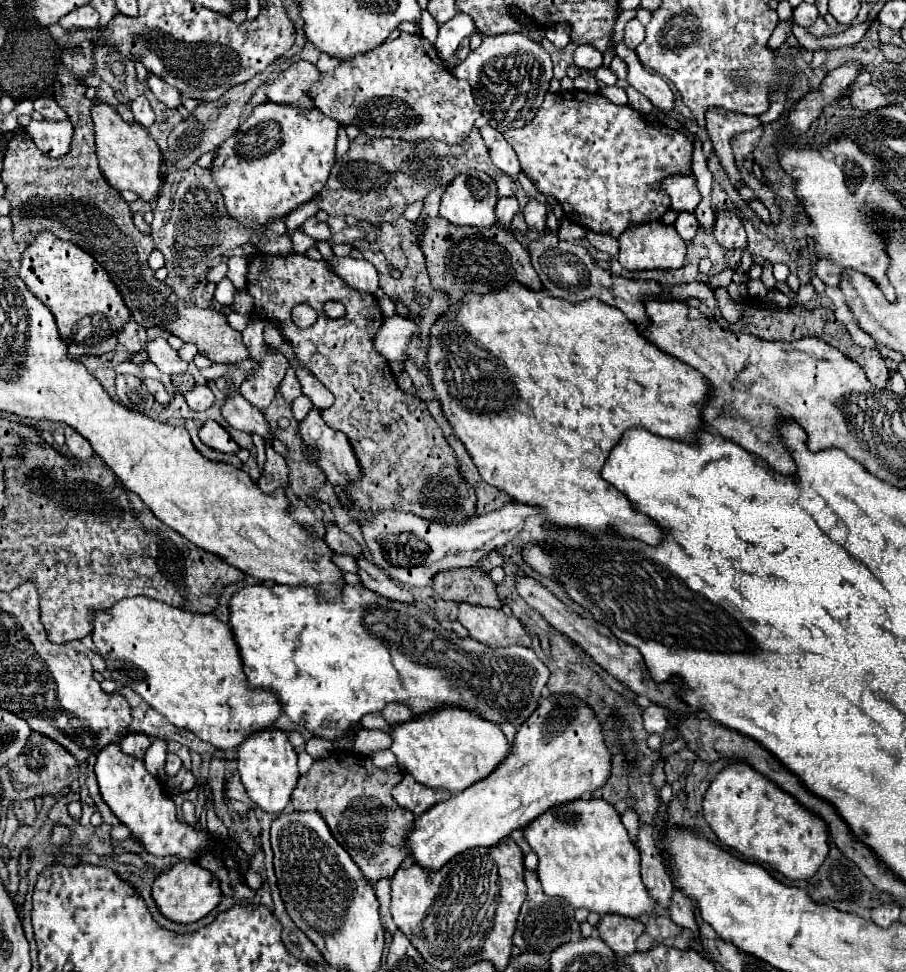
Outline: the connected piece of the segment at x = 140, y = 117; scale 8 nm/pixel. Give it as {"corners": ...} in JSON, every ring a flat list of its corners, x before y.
{"corners":[[145,94,137,96,137,98,131,102,131,112,133,112,135,120,137,120,141,126,145,126,145,128,149,128,149,126,153,124,153,120,155,120,155,114,153,114,153,110,151,110,149,100,147,100]]}

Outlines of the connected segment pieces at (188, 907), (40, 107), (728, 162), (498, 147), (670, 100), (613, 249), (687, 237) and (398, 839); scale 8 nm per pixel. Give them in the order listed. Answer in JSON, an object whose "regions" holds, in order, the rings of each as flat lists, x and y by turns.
{"regions":[[[179,860,171,870,161,872,153,882,153,898,159,906,159,910,175,920,175,922,195,922,203,916,207,916,223,898,219,880,213,872,199,866,195,860]],[[41,96,33,102,33,106,35,106,35,112,39,112,45,120,67,120,67,114,55,104,53,98]],[[709,108,705,112,705,122,707,122,707,132,711,136,715,154,719,156,725,172,729,174,731,184,737,188,741,176,739,176,739,170,737,170,735,162,733,162,729,140,735,134,757,128,759,120,753,118,753,116,745,116,741,112,731,112,731,110,723,110,723,108]],[[485,124,481,128,481,136,483,136,485,146,489,148,493,164,507,176,517,178,517,174,521,172,521,166,519,166,519,160,517,160,517,154,513,152,513,148,509,148,509,144,503,140,503,134]],[[623,40,615,44,615,54,617,54,619,58,623,58,623,60,627,62,627,66,629,66,627,82,629,82,633,88,637,88,643,96,647,96,647,98,653,102,655,108,659,108,661,112,671,112,673,106,675,106,675,96,673,96,669,84,667,84,659,74,647,72,647,70,641,66,637,54,635,54,633,50,629,50]],[[587,232,587,240,601,252,607,252,611,256,617,254,617,240,605,234,595,234,595,232]],[[679,212,677,214,677,220,675,220,675,228,677,228,677,234,689,244,691,240,693,240,693,236,695,236,695,232,697,232,697,216,695,216,695,212]],[[333,752,329,758,317,760,313,768,299,778,291,802,299,812,321,812,335,840,349,852,363,876,375,884,381,878,391,878,401,862,411,856,407,834,413,828,415,814,401,808,391,796,391,790,401,778,403,770,399,766,381,770,373,766,367,756]]]}

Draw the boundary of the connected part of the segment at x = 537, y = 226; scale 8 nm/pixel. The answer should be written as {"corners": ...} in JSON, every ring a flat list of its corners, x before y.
{"corners":[[529,200,529,204,525,206,523,210,523,216,525,216,525,222,529,226,529,230,545,230,545,218,547,218,547,210,541,202,537,200]]}

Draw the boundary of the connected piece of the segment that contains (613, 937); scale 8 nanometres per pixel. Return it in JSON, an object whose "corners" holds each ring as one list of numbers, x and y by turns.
{"corners":[[607,914,597,924,601,940,617,954,617,956,629,956,635,952,635,940,645,932,645,926,627,916,619,914]]}

